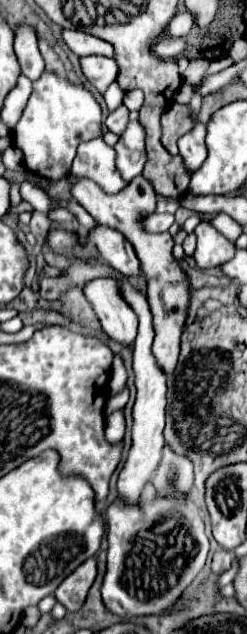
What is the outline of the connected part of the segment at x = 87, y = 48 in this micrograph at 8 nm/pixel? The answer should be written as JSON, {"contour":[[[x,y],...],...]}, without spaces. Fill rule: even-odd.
{"contour":[[[63,30],[61,38],[63,38],[65,46],[77,56],[89,56],[89,54],[113,56],[113,46],[91,34],[85,34],[79,30]]]}

